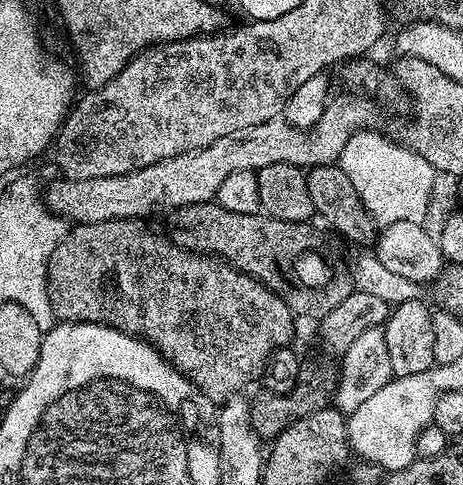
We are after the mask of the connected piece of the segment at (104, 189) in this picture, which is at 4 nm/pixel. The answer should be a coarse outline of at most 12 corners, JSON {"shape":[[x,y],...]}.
{"shape":[[367,96],[318,126],[286,117],[121,176],[55,181],[68,223],[146,219],[212,201],[233,172],[338,163],[372,125]]}

